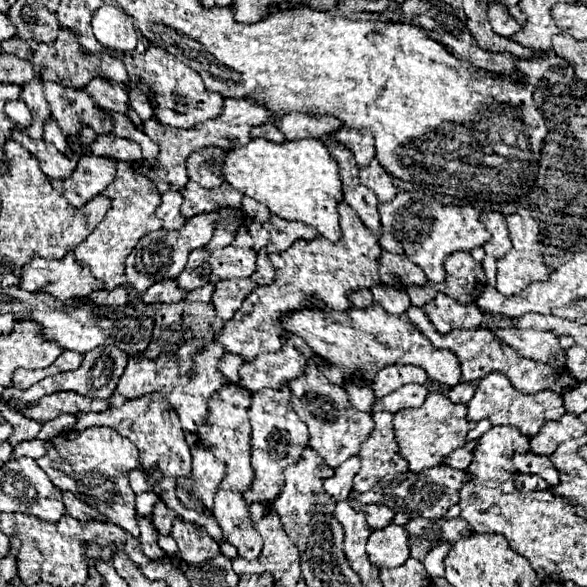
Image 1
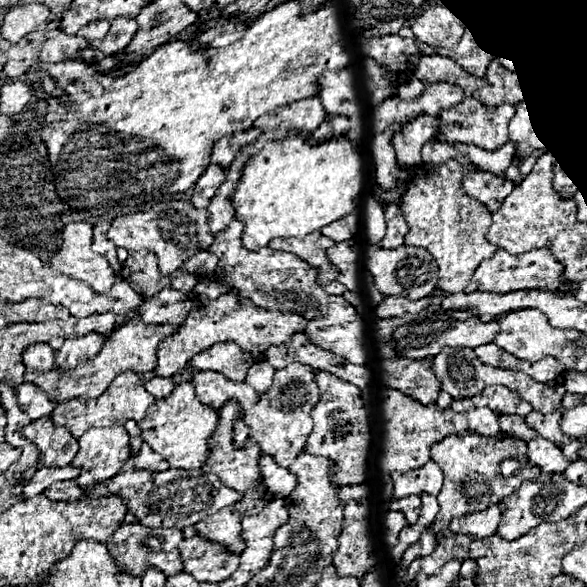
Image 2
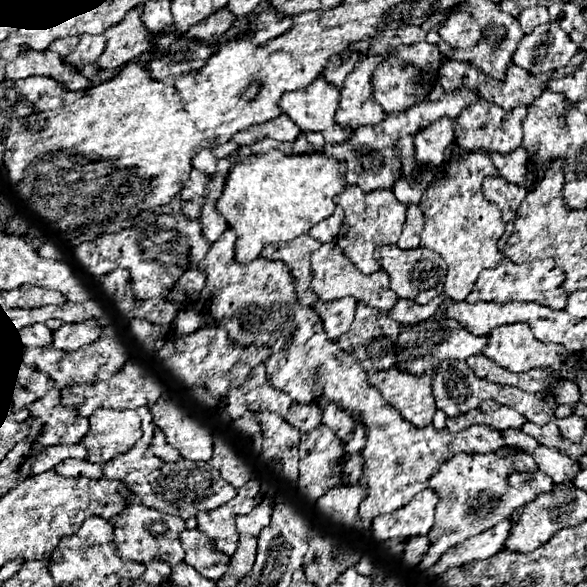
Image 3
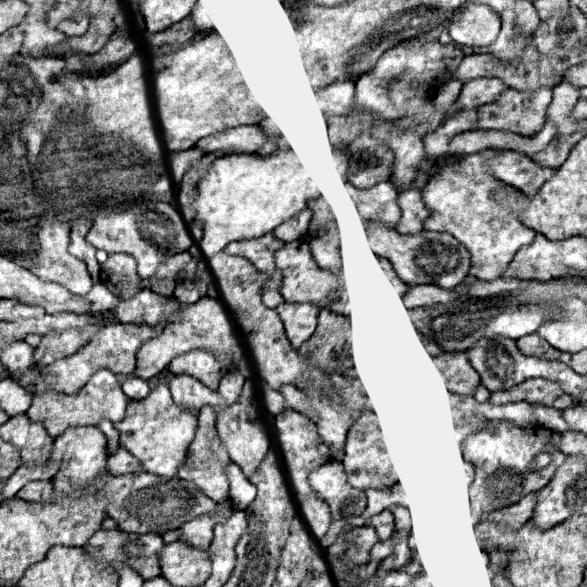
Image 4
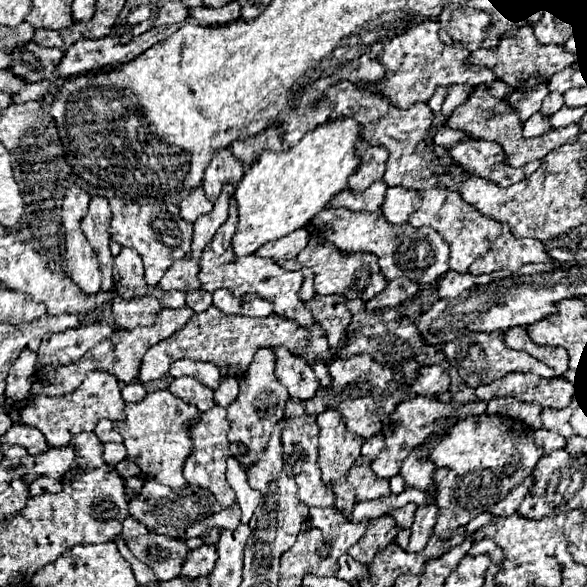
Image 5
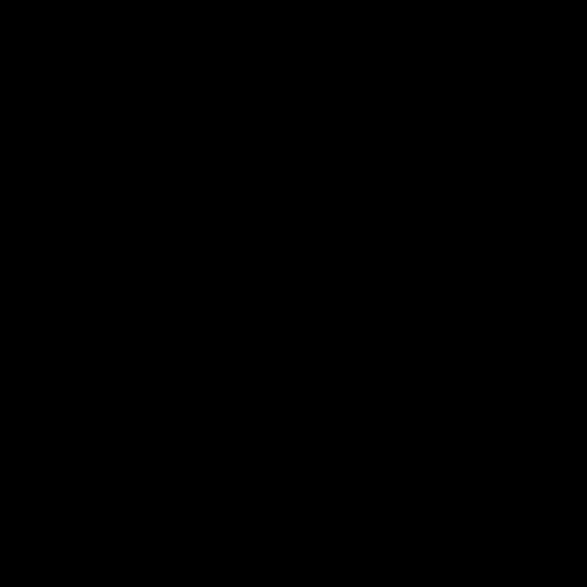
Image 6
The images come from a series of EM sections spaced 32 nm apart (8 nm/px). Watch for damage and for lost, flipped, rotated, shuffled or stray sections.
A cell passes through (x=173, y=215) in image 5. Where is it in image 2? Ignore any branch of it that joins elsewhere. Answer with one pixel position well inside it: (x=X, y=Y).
(x=174, y=231)

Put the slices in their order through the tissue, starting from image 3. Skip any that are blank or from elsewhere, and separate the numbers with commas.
3, 2, 4, 1, 5

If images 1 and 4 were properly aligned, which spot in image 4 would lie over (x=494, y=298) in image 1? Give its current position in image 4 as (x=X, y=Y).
(x=96, y=296)

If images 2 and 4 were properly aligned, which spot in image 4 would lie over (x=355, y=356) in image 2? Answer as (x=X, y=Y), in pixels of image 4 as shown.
(x=273, y=382)

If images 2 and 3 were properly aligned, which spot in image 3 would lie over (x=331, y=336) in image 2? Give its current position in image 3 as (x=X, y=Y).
(x=290, y=367)

